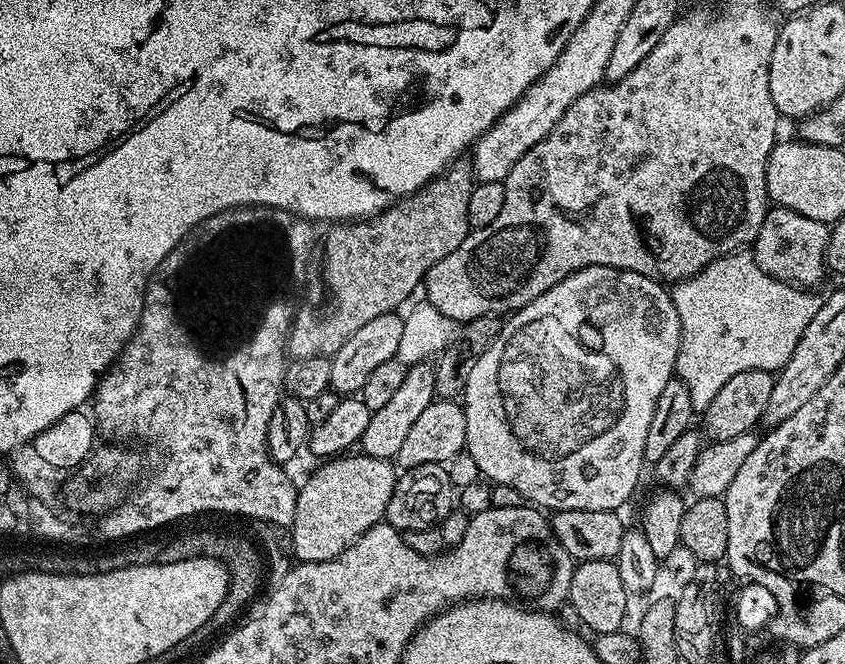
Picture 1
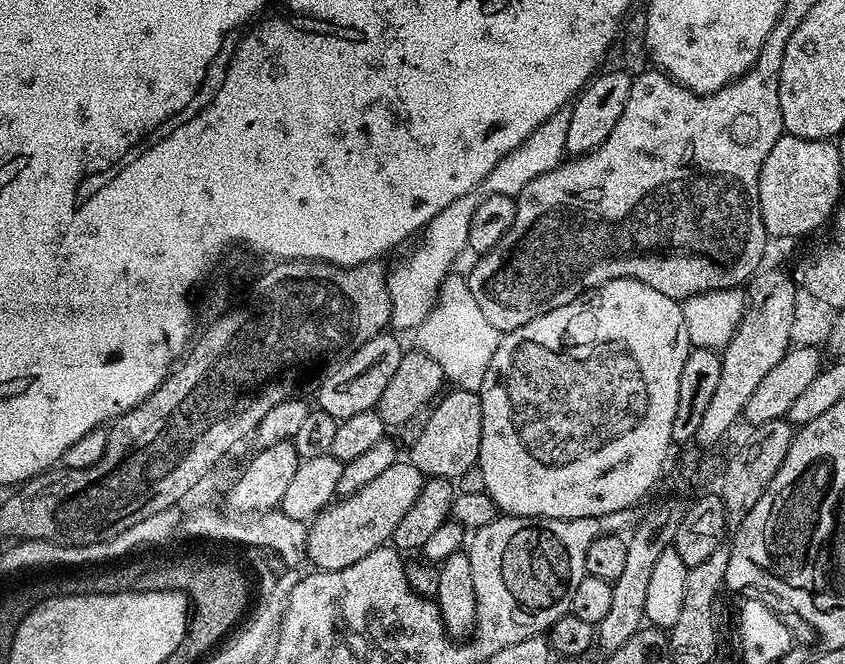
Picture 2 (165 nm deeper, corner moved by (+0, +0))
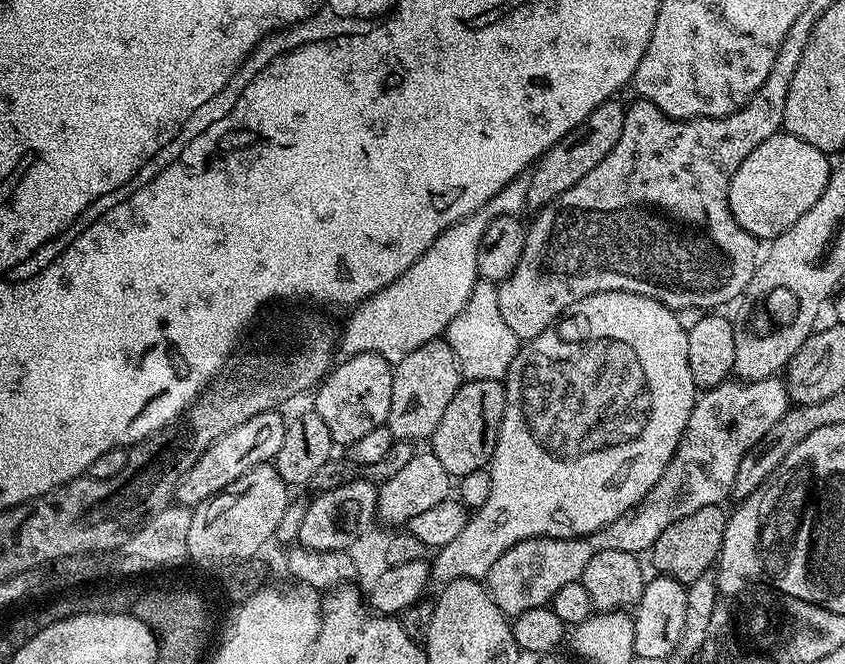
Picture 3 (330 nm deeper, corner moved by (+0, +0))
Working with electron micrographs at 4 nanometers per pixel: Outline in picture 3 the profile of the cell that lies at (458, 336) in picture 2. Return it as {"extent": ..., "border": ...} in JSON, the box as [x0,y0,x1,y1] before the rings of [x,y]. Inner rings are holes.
{"extent":[446,279,522,381],"border":[[[477,279],[468,305],[450,322],[446,339],[454,358],[458,358],[460,374],[464,380],[498,380],[503,381],[508,375],[510,364],[520,351],[522,342],[506,326],[502,310],[498,310],[498,288],[489,280]]]}

